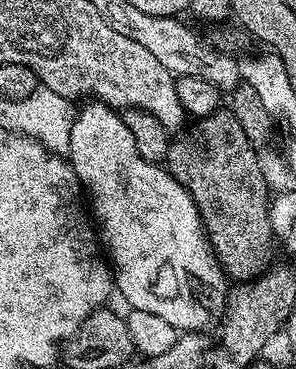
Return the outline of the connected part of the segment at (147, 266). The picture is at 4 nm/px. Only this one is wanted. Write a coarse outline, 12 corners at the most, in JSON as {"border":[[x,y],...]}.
{"border":[[85,102],[68,160],[130,309],[209,330],[228,278],[192,195]]}

